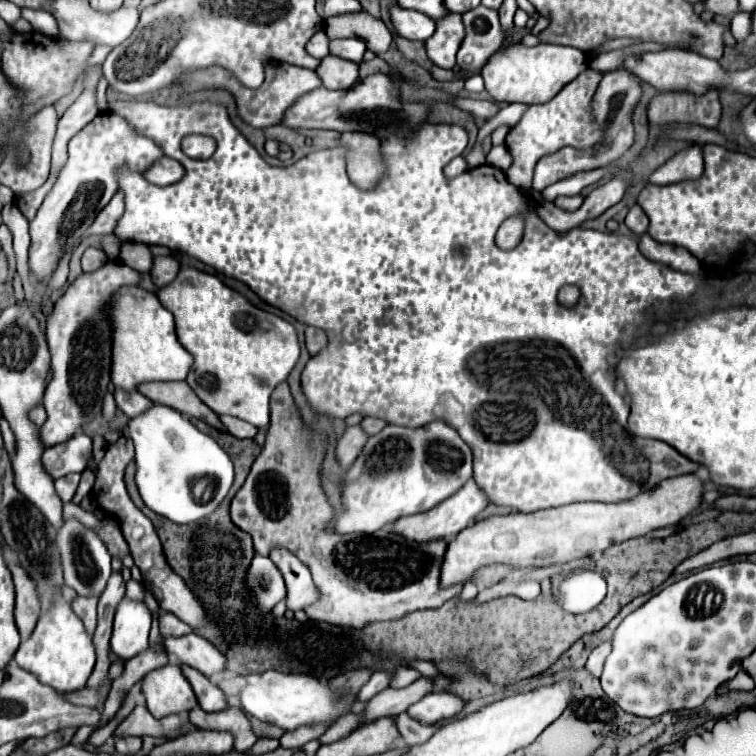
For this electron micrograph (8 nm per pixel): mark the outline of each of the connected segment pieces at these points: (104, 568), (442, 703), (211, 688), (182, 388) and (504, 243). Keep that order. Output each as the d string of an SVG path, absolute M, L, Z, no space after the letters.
M75 519L65 521L57 535L57 545L61 551L61 561L63 561L63 573L65 573L65 585L73 587L77 595L81 597L99 597L107 585L107 579L111 577L111 555L107 553L105 543L95 535L95 531L87 529Z
M429 693L421 701L413 703L407 713L425 725L435 725L445 719L453 719L457 713L461 713L465 701L455 693Z
M179 665L179 667L183 669L183 675L187 677L187 681L191 683L191 687L193 687L193 691L197 695L199 707L203 711L211 713L211 711L221 711L221 709L227 707L223 691L217 685L213 685L203 673L199 673L197 669L187 667L187 665Z
M159 381L159 383L139 385L139 393L149 397L153 403L167 405L167 407L183 413L185 417L197 417L197 419L209 423L211 427L225 431L219 417L203 401L199 401L199 397L193 393L193 389L185 381L177 381L177 383L175 381L167 381L167 383Z
M517 213L515 217L506 219L495 236L497 246L503 249L513 249L523 237L523 227L525 227L523 213Z

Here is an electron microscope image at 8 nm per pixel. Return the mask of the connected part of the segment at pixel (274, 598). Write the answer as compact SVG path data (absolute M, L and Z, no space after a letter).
M257 553L247 569L245 583L247 589L251 589L251 597L255 597L255 605L259 605L261 613L269 613L287 595L283 575L275 567L275 563L269 557Z

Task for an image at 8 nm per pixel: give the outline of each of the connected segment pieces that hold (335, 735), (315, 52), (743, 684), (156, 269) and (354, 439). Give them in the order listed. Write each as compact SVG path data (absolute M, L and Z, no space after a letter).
M349 713L345 717L341 717L319 737L319 743L325 745L325 743L333 743L337 739L347 737L351 731L355 731L361 725L361 721L363 721L363 715L357 715L357 713Z
M317 31L309 43L307 43L307 53L317 57L317 59L323 59L327 53L329 53L329 37L325 31Z
M741 671L741 673L737 673L731 681L723 683L723 685L717 689L717 693L723 695L723 693L729 693L729 691L751 691L753 685L755 685L753 679L751 679L745 671Z
M159 255L159 257L153 257L153 267L151 267L151 279L153 279L153 283L157 285L157 287L165 287L167 283L171 283L173 279L175 279L175 275L177 275L177 271L179 271L179 261L175 259L175 257L163 257L163 255Z
M359 425L345 429L343 437L337 441L337 461L343 469L349 469L353 465L353 461L357 459L359 451L365 445L365 441L367 441L367 435L363 433L363 429Z

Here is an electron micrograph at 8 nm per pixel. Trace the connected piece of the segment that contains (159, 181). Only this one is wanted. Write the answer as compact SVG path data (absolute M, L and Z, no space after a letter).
M163 157L155 165L151 165L151 169L147 169L147 173L143 173L143 177L155 185L173 185L183 177L183 173L185 173L185 169L179 161L175 161L171 157Z

